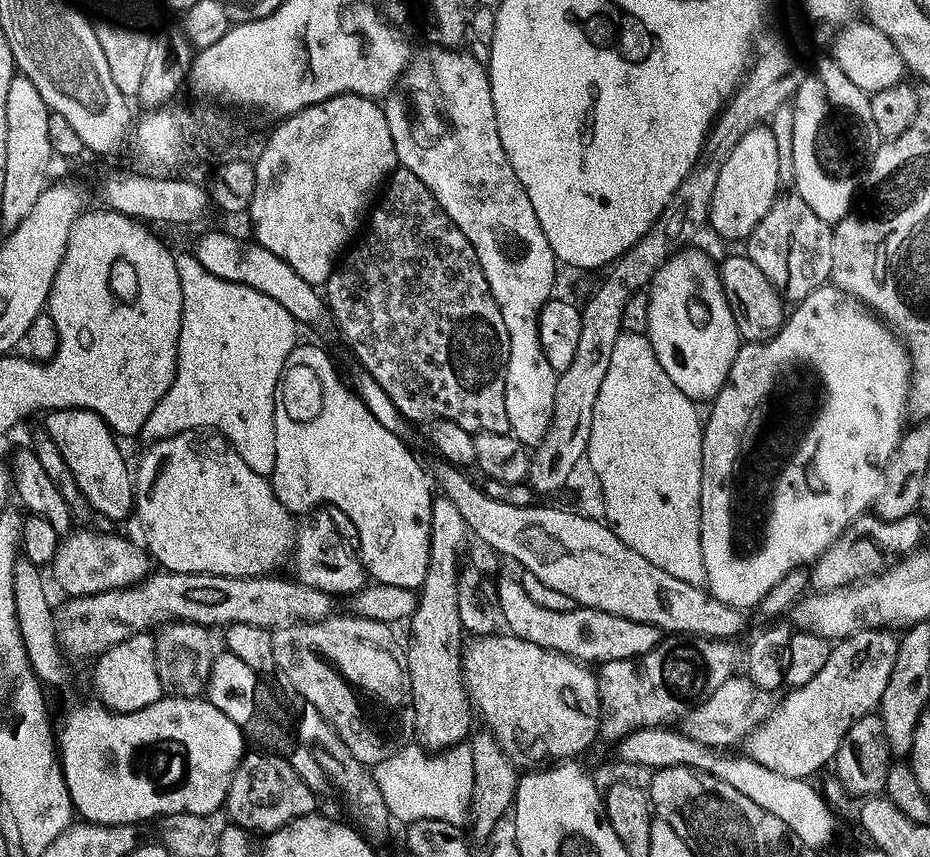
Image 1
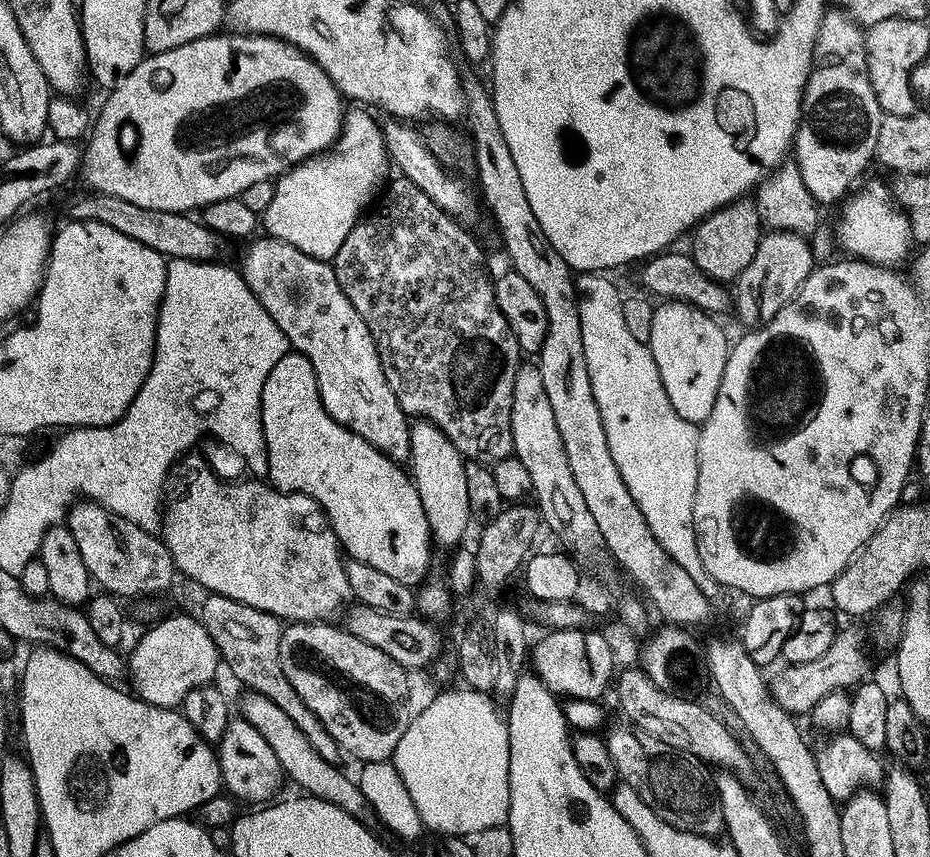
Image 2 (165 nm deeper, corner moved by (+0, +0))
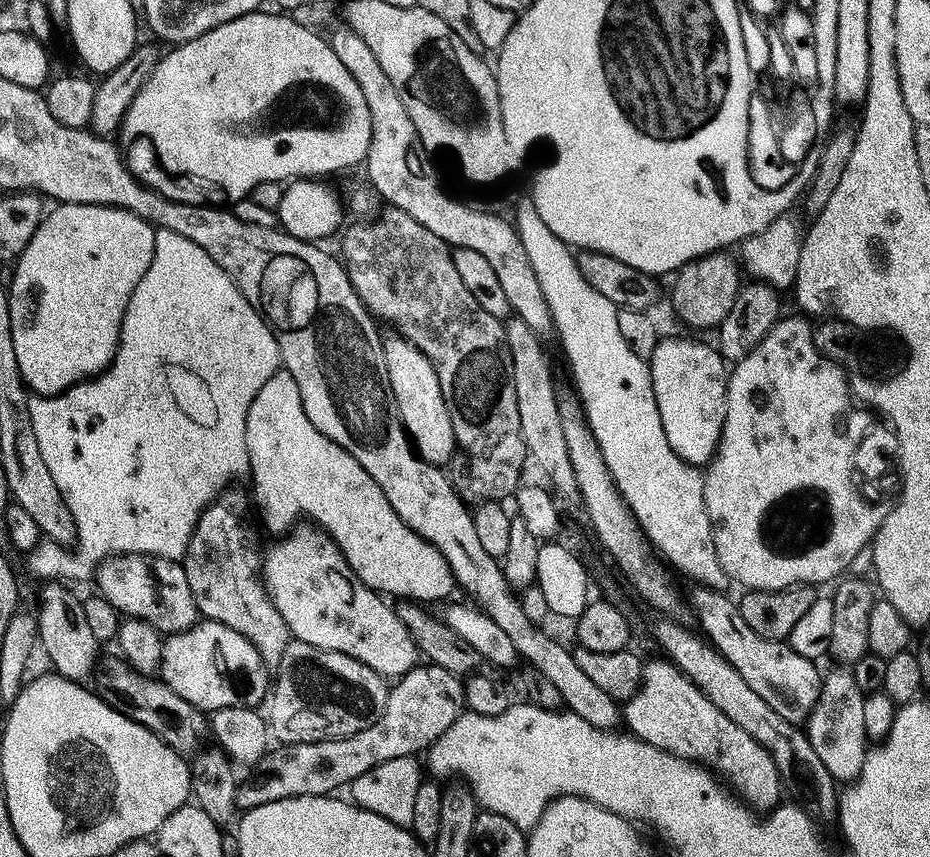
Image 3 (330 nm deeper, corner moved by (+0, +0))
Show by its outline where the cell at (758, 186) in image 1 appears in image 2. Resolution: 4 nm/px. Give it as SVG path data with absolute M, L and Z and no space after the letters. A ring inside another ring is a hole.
M748 198L733 200L731 204L723 204L717 212L711 212L695 225L691 233L690 255L698 270L702 270L702 274L711 280L735 282L742 270L750 266L750 258L754 258L754 250L758 250L761 235L762 225L755 203Z

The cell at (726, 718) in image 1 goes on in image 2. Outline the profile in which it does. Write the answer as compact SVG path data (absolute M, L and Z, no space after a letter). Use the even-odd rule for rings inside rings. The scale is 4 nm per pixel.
M841 627L836 633L834 642L830 642L830 650L822 654L822 658L814 658L814 662L802 662L783 669L770 680L773 698L782 710L791 714L811 713L826 694L838 689L851 689L861 683L869 674L868 652L864 649L864 636L856 628Z

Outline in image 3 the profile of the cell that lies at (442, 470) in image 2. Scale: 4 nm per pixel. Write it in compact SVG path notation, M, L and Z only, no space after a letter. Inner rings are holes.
M399 334L383 341L384 361L386 362L386 374L390 378L390 390L392 401L396 404L396 412L400 415L400 422L404 431L408 433L414 451L421 460L428 464L444 466L456 455L458 449L454 438L454 422L450 422L450 410L446 406L446 398L442 398L442 386L438 386L438 374L434 374L434 366L430 366L430 360L422 350L415 348L410 341Z

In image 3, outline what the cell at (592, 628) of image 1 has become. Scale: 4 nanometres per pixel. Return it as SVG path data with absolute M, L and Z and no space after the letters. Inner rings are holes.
M289 372L274 373L270 382L258 390L258 398L250 402L246 450L252 467L251 495L255 507L260 507L261 525L284 534L301 518L307 518L331 536L356 579L373 592L389 592L392 598L417 602L449 599L454 581L446 558L394 514L382 486L358 466L358 458L326 438L306 418L298 382Z

